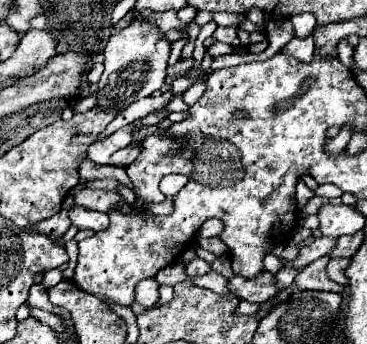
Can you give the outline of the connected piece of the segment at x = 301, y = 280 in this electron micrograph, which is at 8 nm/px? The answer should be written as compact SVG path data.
M321 257L317 261L313 261L311 265L307 265L305 269L301 269L301 273L295 277L295 285L299 289L313 289L313 291L337 291L343 293L343 287L337 285L335 281L331 281L327 277L327 263L331 257Z

